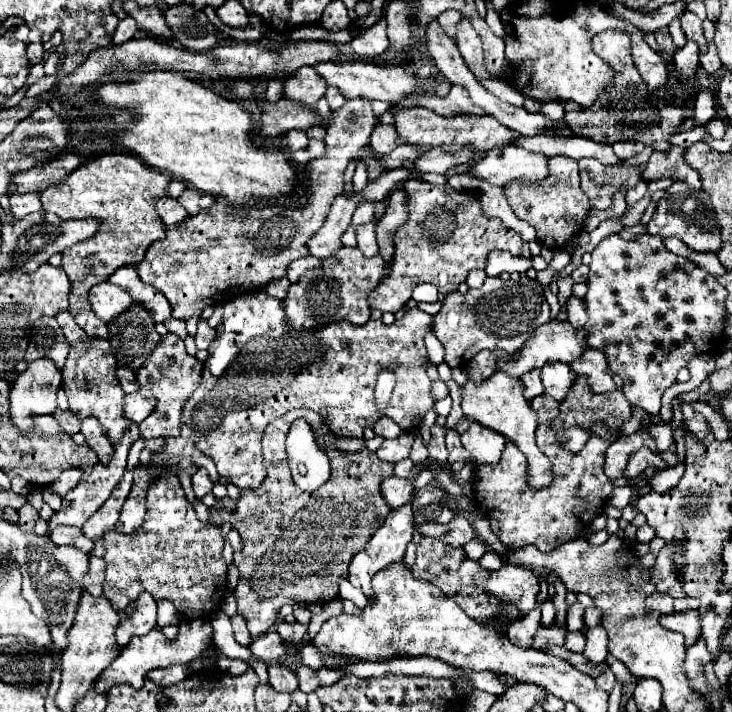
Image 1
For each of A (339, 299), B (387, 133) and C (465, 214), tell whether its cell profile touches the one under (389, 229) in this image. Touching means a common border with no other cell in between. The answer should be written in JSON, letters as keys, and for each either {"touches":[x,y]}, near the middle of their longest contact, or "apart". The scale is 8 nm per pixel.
{"A":{"touches":[384,258]},"B":"apart","C":{"touches":[402,224]}}

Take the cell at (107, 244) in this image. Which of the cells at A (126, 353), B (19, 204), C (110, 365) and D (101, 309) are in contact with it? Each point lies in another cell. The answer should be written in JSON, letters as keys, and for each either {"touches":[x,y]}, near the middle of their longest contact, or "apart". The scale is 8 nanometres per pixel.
{"A":{"touches":[107,330]},"B":{"touches":[40,201]},"C":{"touches":[82,328]},"D":{"touches":[91,305]}}

